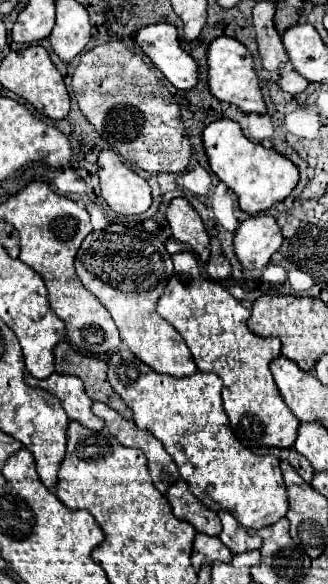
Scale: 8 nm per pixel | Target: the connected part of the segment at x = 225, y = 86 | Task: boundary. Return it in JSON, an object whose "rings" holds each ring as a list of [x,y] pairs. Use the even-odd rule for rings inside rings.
{"rings":[[[229,36],[215,38],[207,48],[207,64],[209,64],[209,70],[207,70],[209,90],[217,100],[235,104],[239,110],[243,110],[247,114],[249,112],[265,114],[265,102],[261,96],[259,80],[253,70],[253,60],[241,42],[237,42],[235,38],[229,38]]]}

